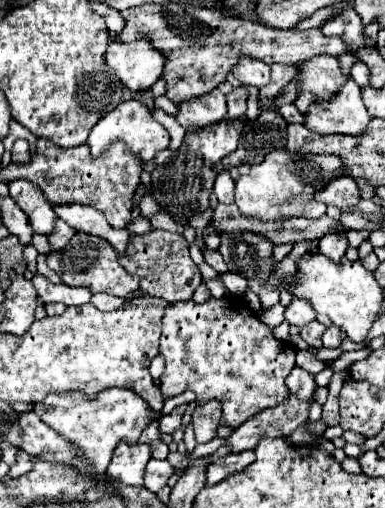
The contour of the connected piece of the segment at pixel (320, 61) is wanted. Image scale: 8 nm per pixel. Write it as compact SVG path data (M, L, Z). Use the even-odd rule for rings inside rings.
M330 55L312 57L310 61L300 63L298 73L302 73L302 93L294 105L302 113L316 103L330 103L350 79L340 71L338 57Z

